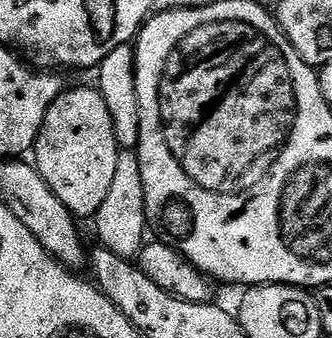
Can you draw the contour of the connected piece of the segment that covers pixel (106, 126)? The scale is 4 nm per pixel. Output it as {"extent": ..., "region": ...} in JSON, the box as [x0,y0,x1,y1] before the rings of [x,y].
{"extent":[34,87,122,218],"region":[[[69,87],[67,90],[61,92],[60,97],[50,106],[50,110],[46,110],[46,118],[42,122],[42,130],[36,139],[34,163],[38,171],[42,174],[42,178],[46,178],[46,186],[50,186],[50,190],[54,190],[54,194],[58,194],[58,199],[64,203],[66,210],[70,210],[72,215],[77,218],[83,218],[83,216],[92,218],[95,217],[100,207],[106,202],[106,194],[110,194],[110,182],[114,182],[114,170],[118,167],[118,158],[122,149],[114,138],[114,122],[110,122],[110,110],[106,110],[106,98],[102,98],[99,87],[71,88]]]}

